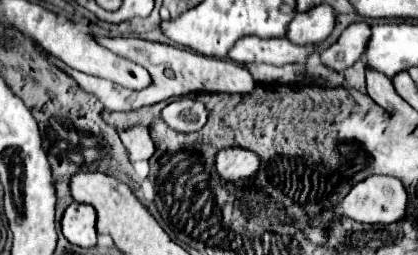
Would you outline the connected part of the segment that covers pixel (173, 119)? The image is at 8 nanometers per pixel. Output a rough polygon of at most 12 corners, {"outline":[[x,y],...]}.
{"outline":[[197,99],[171,101],[161,119],[179,133],[199,131],[209,109]]}

